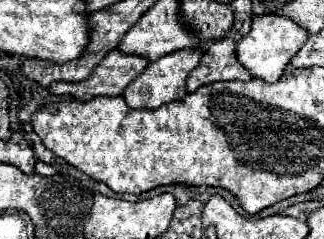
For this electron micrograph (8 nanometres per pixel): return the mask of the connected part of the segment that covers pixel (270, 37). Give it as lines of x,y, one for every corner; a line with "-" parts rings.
254,16
250,32
236,44
236,56
252,78
276,82
280,80
290,58
306,44
306,40
308,40
308,32
296,26
286,16

